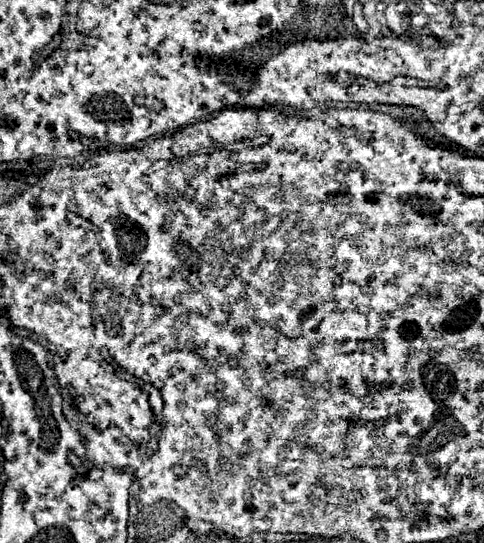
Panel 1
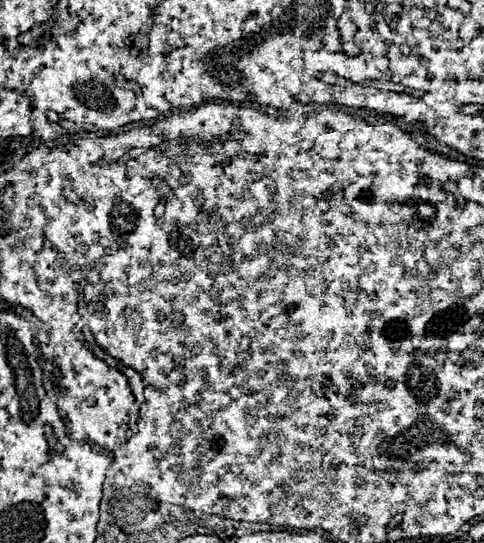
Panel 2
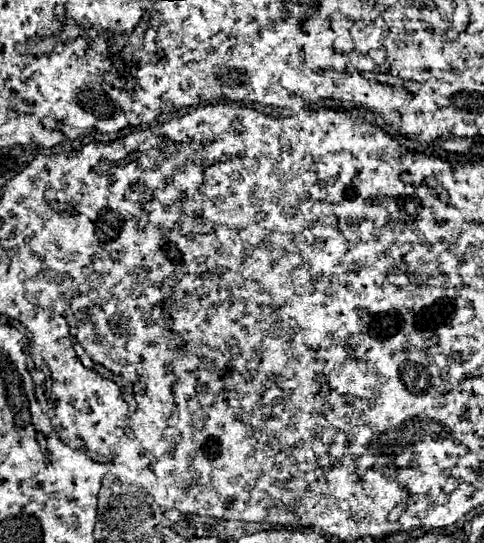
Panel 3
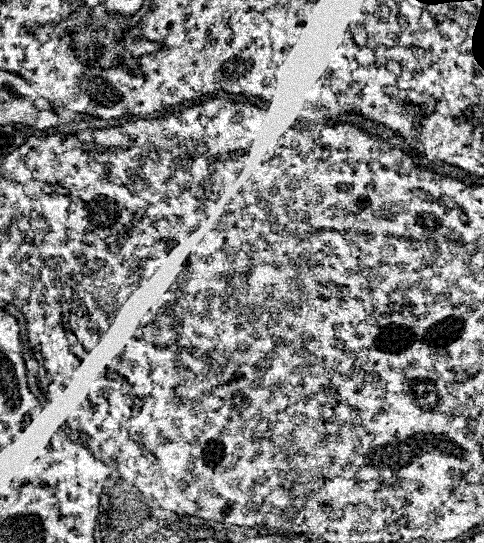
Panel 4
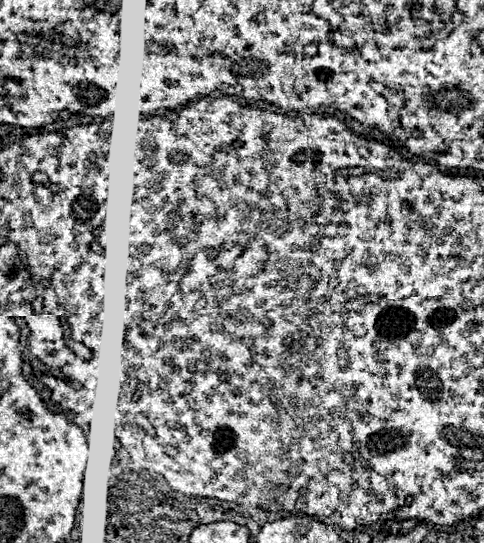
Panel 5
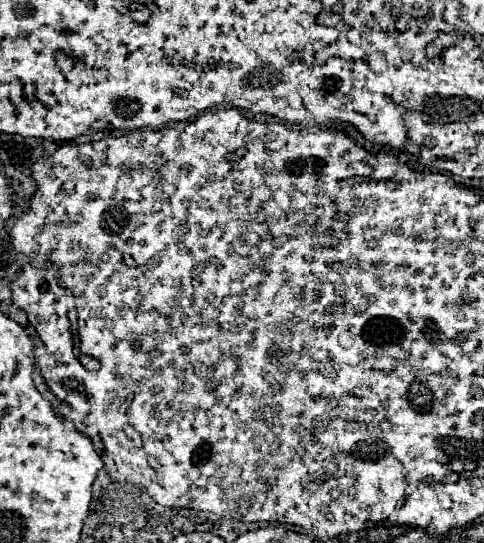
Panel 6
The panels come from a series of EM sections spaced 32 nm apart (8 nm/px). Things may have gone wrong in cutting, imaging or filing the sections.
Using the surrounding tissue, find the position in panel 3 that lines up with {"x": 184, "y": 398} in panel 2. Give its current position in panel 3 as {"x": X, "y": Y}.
{"x": 176, "y": 403}

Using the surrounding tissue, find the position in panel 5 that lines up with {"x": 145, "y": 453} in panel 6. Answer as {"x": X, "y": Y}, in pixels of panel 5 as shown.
{"x": 161, "y": 441}

